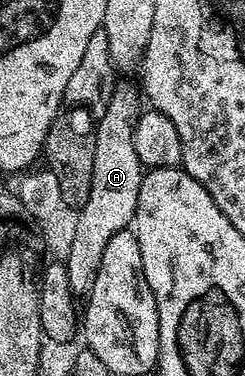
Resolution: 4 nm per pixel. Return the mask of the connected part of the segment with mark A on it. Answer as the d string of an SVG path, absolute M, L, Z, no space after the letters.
M116 81L115 91L109 96L109 104L98 115L95 124L95 151L93 152L93 188L89 188L89 200L78 210L77 222L69 237L65 265L70 288L76 296L90 294L101 268L101 256L117 232L128 229L135 221L137 192L141 192L141 180L145 168L137 160L133 149L133 132L141 113L141 90L131 82Z

